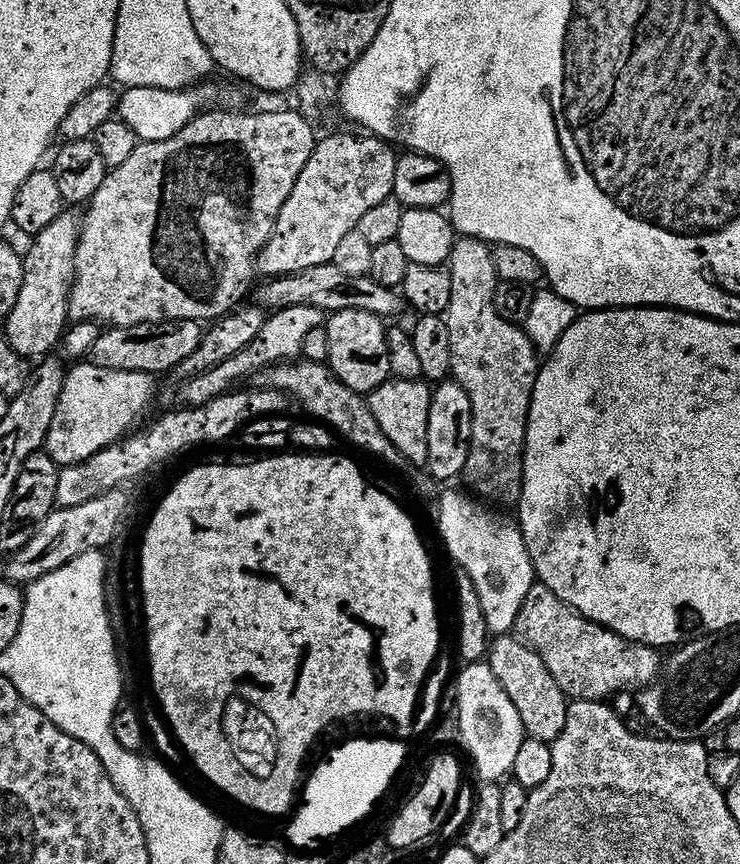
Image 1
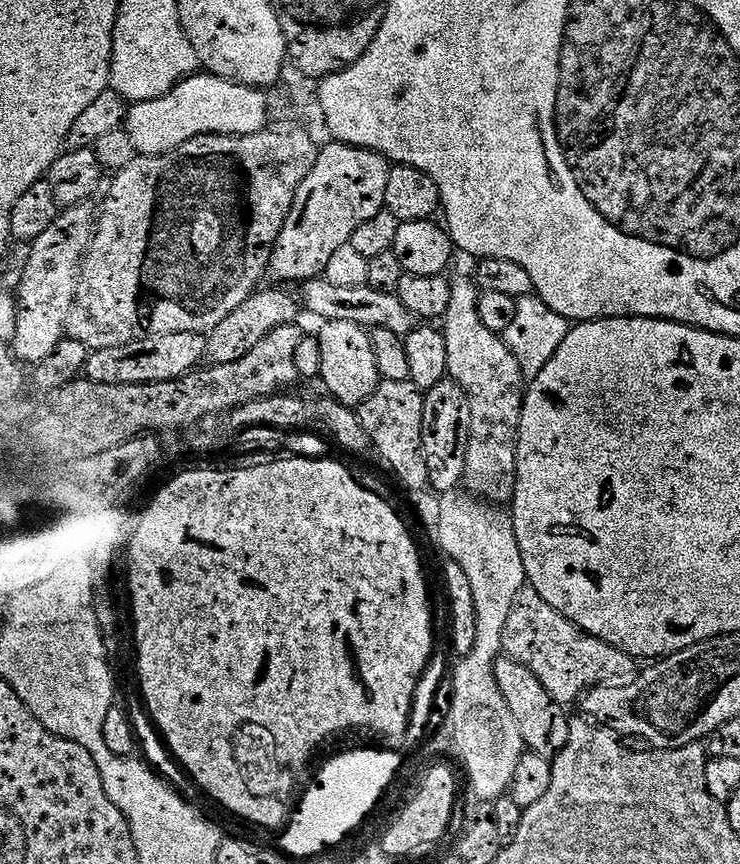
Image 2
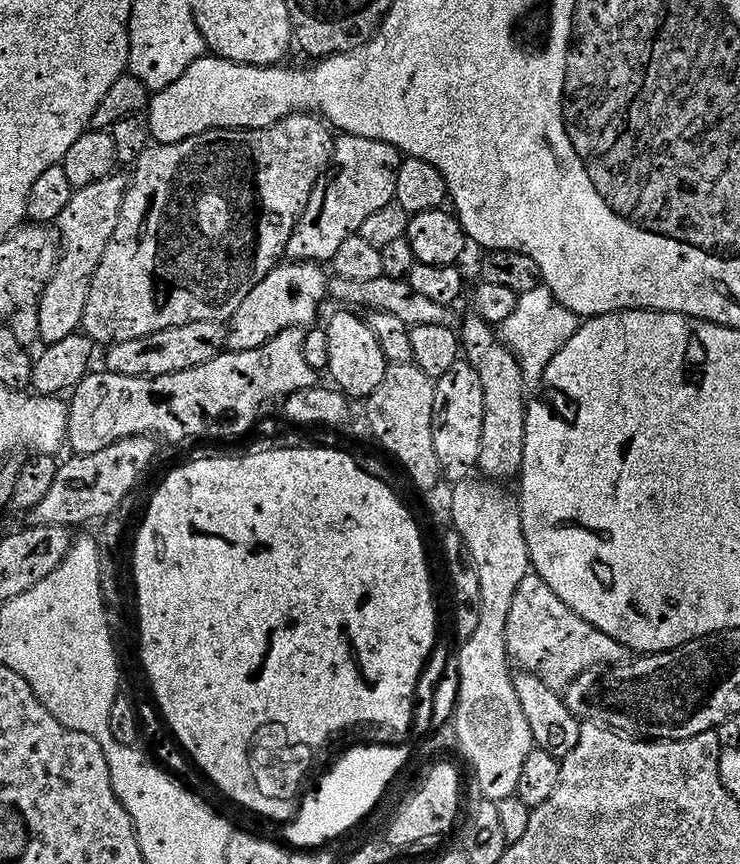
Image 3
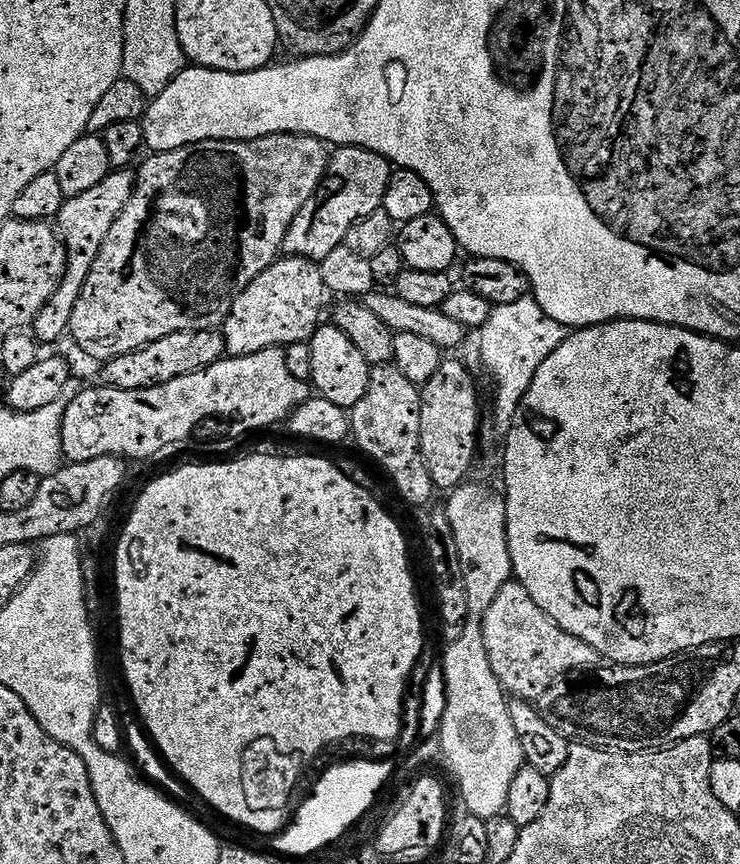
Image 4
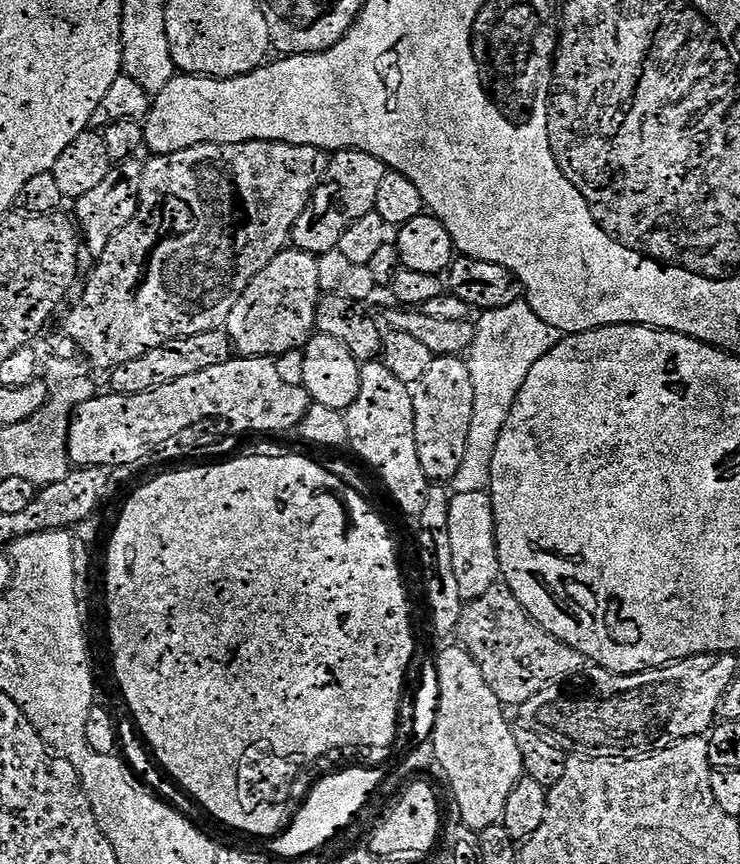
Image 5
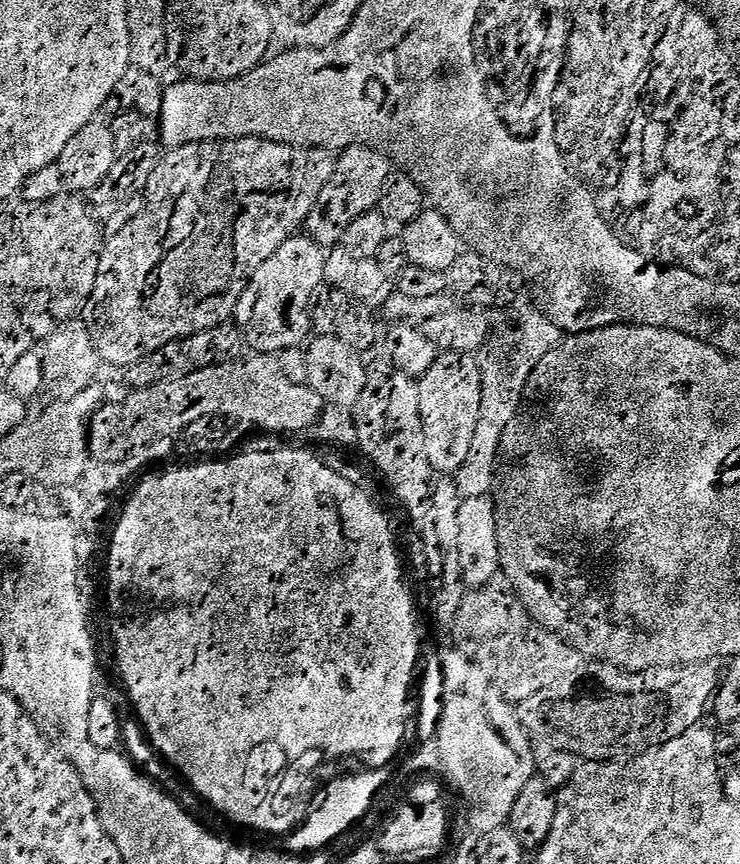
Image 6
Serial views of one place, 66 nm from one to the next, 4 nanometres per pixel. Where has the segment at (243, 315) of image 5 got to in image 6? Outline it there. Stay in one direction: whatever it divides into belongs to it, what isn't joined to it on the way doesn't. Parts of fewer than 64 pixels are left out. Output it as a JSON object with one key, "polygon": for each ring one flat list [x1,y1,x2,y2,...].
{"polygon":[[297,234,291,236,270,258,266,258,262,266,258,266,238,302,234,317,236,327,244,335,245,345,253,353,276,356,291,348,301,347,309,339,308,331,311,333,314,328,310,309,317,299,316,291,323,286,324,280,326,284,324,256,325,249,308,239,307,235]]}

